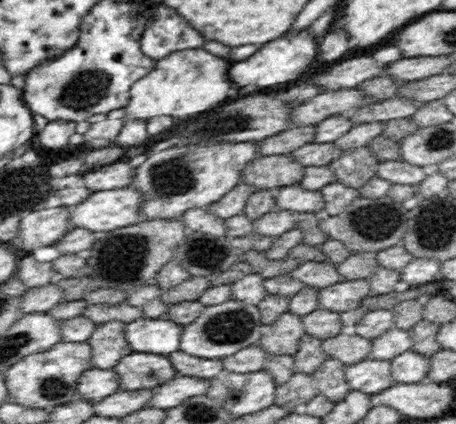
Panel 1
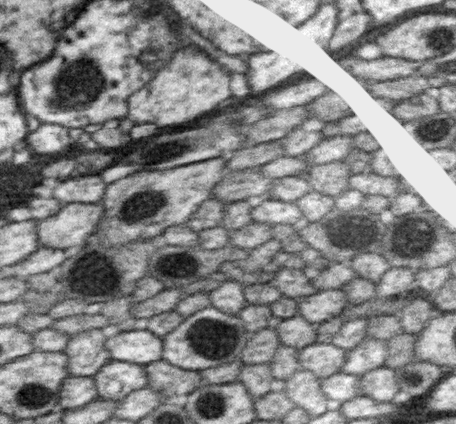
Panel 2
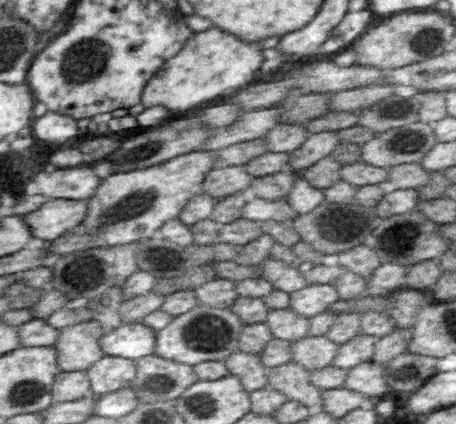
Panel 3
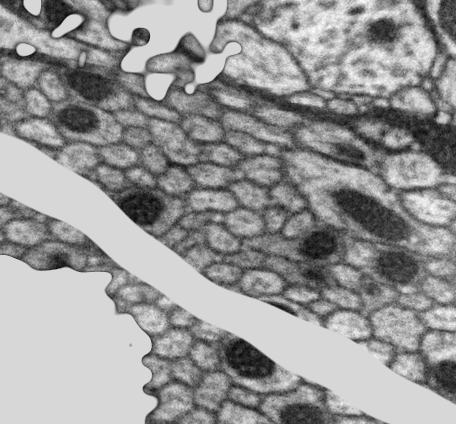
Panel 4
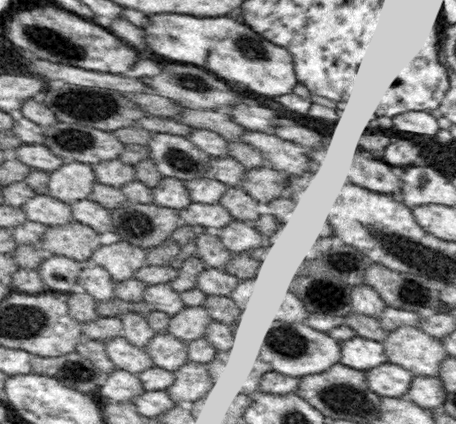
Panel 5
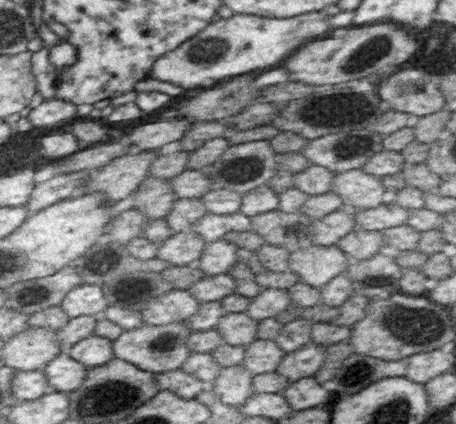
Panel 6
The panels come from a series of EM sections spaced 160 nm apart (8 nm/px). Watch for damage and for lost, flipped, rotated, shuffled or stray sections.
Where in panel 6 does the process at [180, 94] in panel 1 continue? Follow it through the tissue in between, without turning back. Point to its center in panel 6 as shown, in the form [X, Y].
[247, 43]

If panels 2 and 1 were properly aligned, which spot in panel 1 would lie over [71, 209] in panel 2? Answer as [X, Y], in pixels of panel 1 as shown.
[80, 200]

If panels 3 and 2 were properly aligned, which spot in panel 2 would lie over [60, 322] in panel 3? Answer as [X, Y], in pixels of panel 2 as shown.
[52, 331]

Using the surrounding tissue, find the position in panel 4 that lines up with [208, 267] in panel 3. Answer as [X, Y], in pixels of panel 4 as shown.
[253, 254]

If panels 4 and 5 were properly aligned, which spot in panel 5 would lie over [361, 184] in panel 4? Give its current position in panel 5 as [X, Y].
[362, 201]

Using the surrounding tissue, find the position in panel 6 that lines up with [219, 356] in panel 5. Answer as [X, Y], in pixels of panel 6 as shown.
[226, 360]

